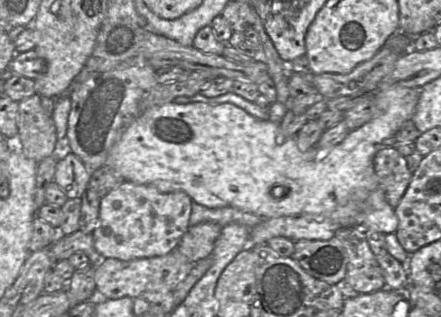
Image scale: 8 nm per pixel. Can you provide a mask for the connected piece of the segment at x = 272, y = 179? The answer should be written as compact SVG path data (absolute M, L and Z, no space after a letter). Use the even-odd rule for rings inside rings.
M402 86L381 87L373 96L376 104L376 115L369 122L353 131L350 131L345 139L340 144L334 146L325 156L324 153L320 153L315 146L312 146L307 151L300 151L297 147L296 138L285 138L280 131L278 123L255 118L242 108L231 103L209 105L200 102L190 104L177 104L172 102L152 108L134 120L125 130L120 140L110 150L104 166L108 166L118 172L125 181L130 181L139 185L153 185L162 193L185 192L192 201L208 208L233 207L243 212L255 214L263 219L281 216L298 216L301 214L316 214L323 215L331 220L331 222L341 225L340 228L361 227L370 228L384 234L395 233L399 223L398 217L395 214L395 208L389 205L385 198L385 193L380 187L379 179L374 169L373 160L375 154L383 148L383 141L393 137L405 123L412 121L412 116L414 115L419 101L419 89ZM281 185L284 188L282 194L283 198L274 198L271 195L271 190L273 187ZM356 190L369 191L369 195L365 201L361 202L354 200L354 192Z

